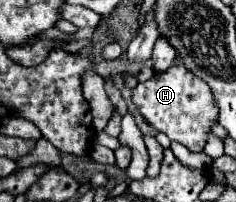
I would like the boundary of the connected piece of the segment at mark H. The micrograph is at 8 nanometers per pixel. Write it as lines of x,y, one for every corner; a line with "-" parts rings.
174,65
166,73
156,73
152,79
138,83
132,91
132,101
156,131
166,133
172,141
180,141
190,151
204,149
206,133
218,117
218,109
214,107
214,97
208,85
182,65

